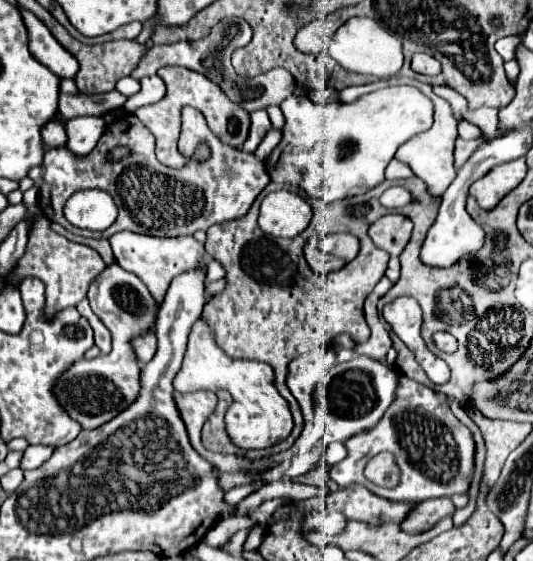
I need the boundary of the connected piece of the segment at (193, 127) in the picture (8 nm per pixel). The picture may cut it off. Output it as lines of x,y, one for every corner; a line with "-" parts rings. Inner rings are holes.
186,106
182,110
178,150
188,162
182,168
166,168
154,156
154,134
134,114
124,114
122,118
106,126
106,132
98,140
96,148
84,158
76,158
66,148
50,148
44,154
46,170
40,186
40,210
50,222
58,222
72,234
80,234
82,228
72,226
64,218
64,204
68,196
72,196
72,192
100,188
114,198
120,216
108,230
100,234
90,232
90,238
110,238
112,234
122,230
158,238
176,238
192,236
196,230
206,230
226,220
244,218
256,196
270,182
264,162
260,162
254,154
222,144
210,132
204,116
196,108
-
200,144
206,144
210,148
210,158
202,162
192,160
-
114,146
128,146
132,152
130,158
118,164
108,164
106,156

